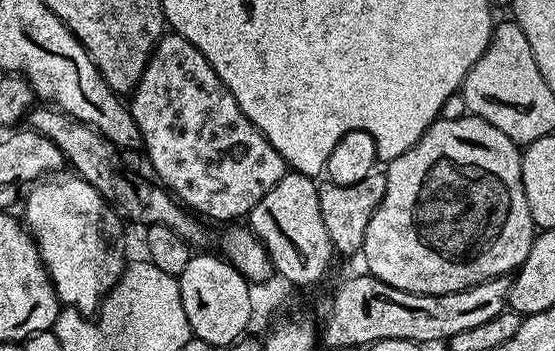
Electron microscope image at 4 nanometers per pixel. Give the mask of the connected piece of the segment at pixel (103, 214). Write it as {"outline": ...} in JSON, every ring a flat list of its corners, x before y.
{"outline":[[56,173,34,184,26,192,22,207,25,226,37,245,60,304,94,316,113,284,123,276,124,220,89,181,74,173]]}

